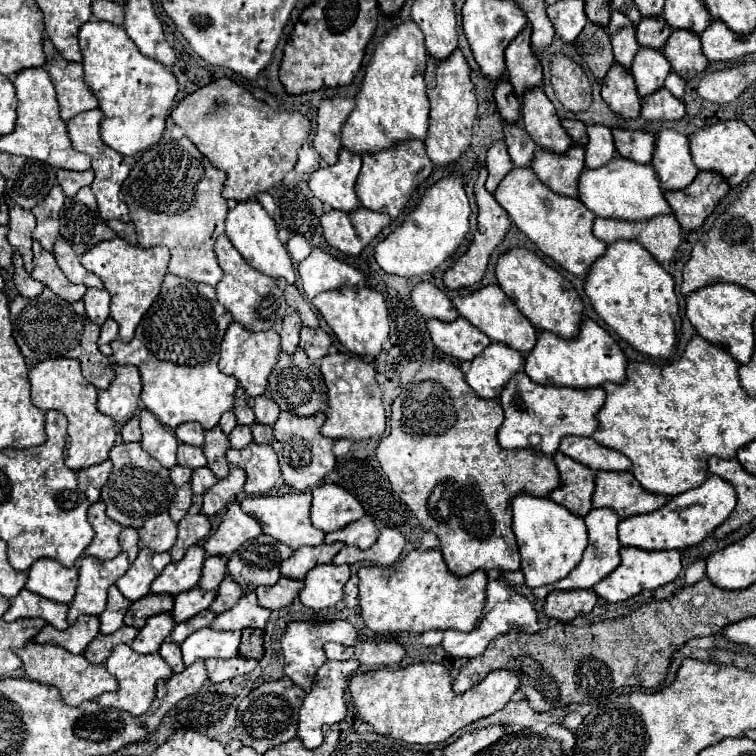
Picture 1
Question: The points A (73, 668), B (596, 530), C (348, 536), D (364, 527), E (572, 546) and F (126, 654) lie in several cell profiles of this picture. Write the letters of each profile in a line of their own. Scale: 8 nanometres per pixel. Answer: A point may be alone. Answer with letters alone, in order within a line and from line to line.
A
B
C D
E
F

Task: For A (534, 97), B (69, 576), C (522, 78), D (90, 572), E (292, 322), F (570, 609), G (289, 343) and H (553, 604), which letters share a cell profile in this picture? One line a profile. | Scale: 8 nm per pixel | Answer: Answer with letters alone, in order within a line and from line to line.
A
B
C
D
E G
F H

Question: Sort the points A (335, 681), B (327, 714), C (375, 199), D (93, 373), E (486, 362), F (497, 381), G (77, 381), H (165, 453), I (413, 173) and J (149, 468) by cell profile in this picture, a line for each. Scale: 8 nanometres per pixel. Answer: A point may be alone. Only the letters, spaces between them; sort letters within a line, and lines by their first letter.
A B
C I
D
E F
G
H
J

